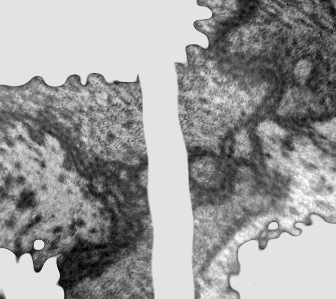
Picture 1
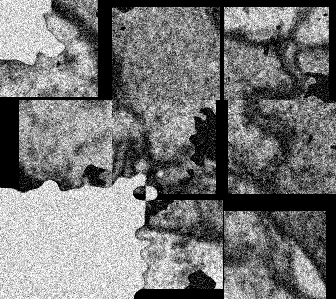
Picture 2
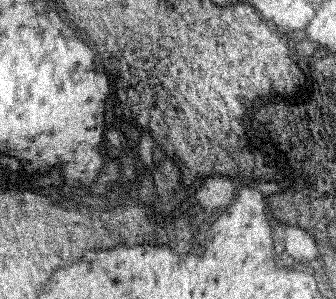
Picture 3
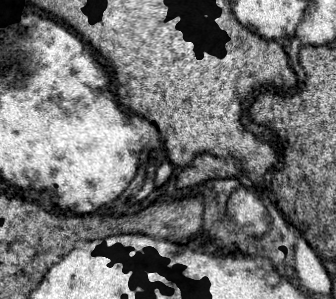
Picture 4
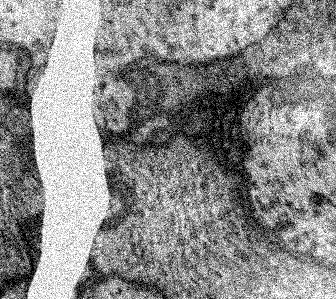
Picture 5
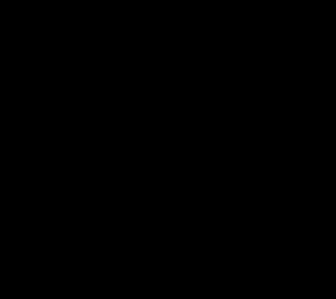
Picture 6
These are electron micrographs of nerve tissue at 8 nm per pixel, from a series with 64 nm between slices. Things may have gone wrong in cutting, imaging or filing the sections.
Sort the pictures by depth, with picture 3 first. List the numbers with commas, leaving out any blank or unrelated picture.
3, 1, 5, 2, 4

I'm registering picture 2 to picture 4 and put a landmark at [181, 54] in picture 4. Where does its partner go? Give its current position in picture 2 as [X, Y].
[172, 59]

